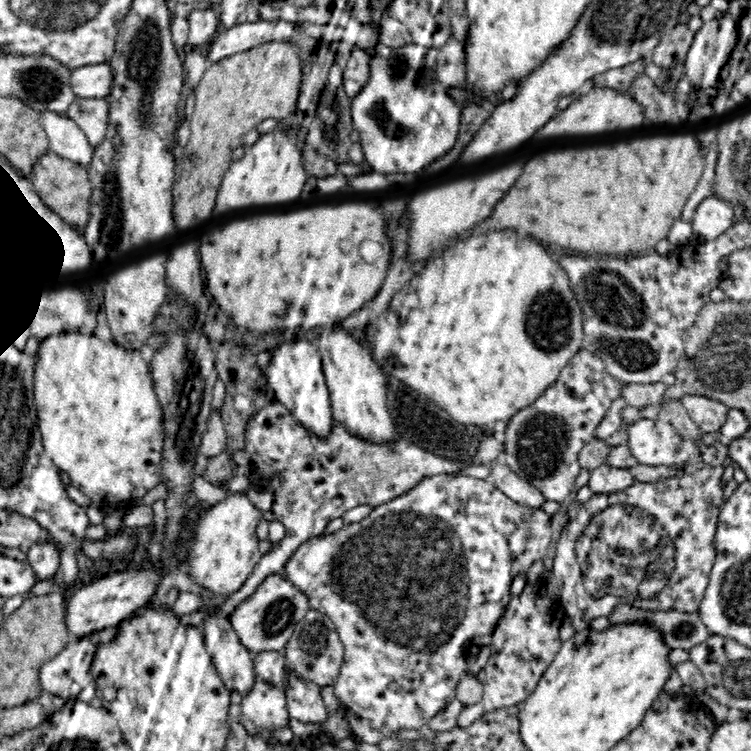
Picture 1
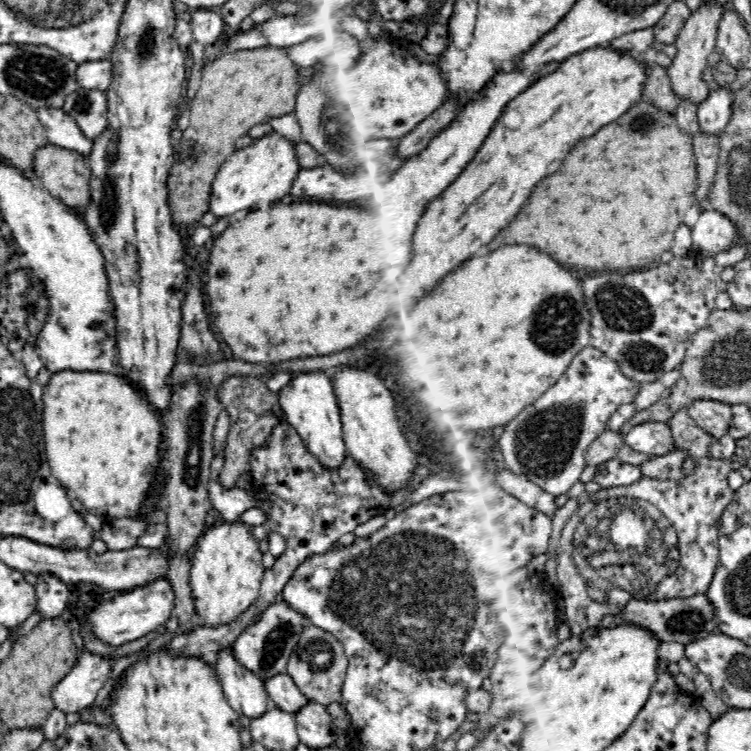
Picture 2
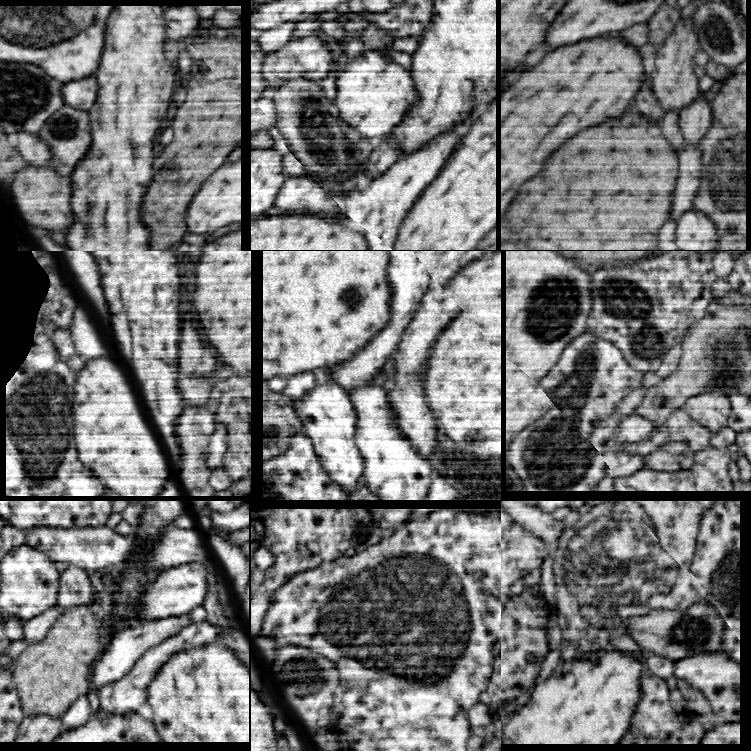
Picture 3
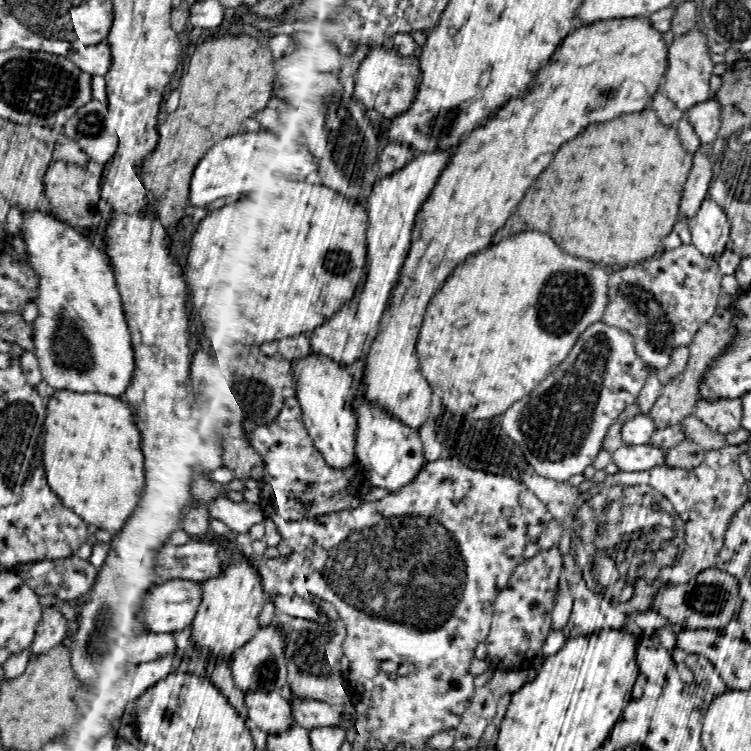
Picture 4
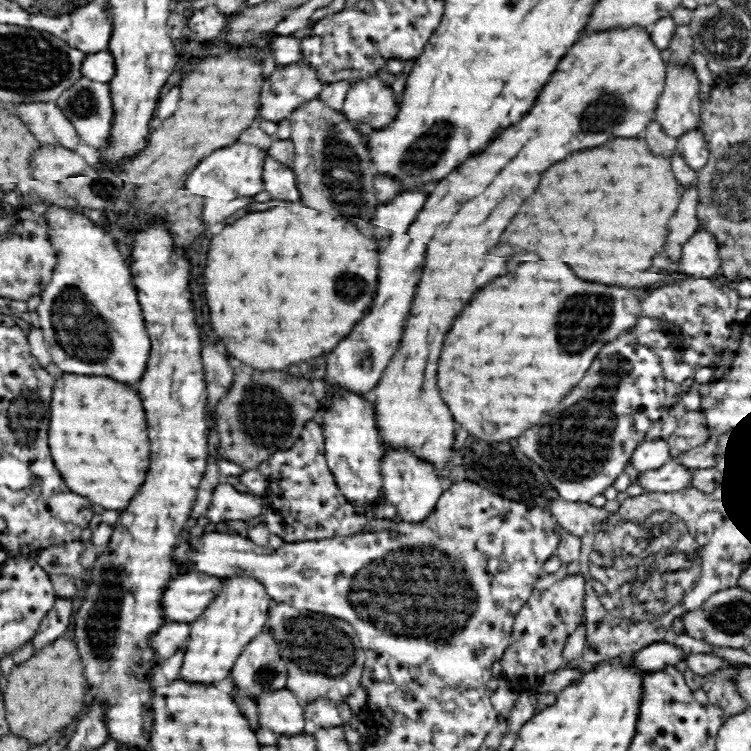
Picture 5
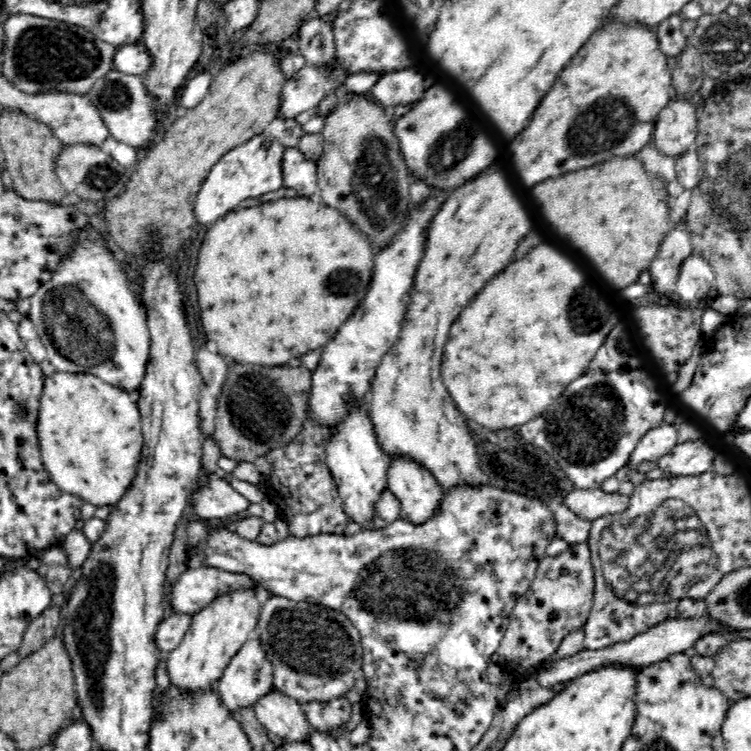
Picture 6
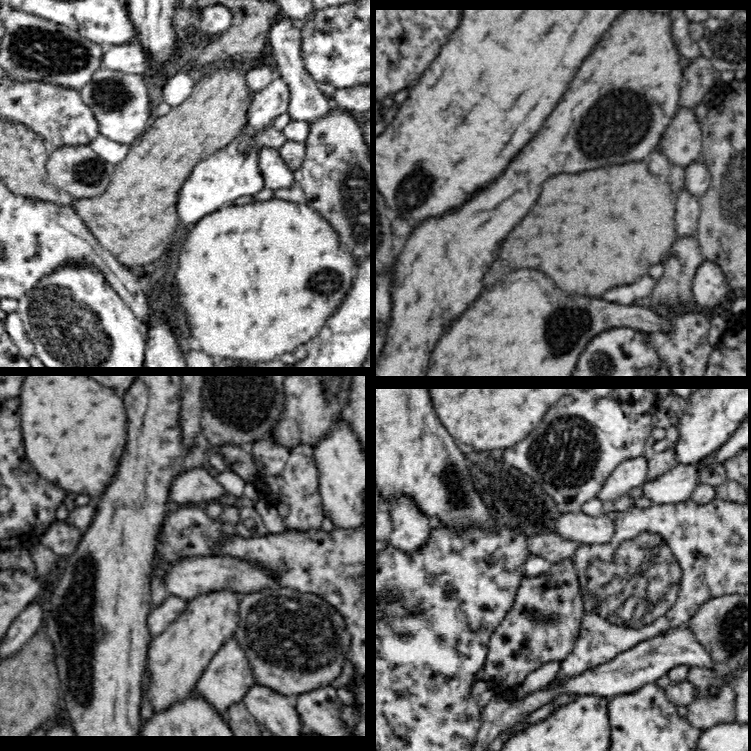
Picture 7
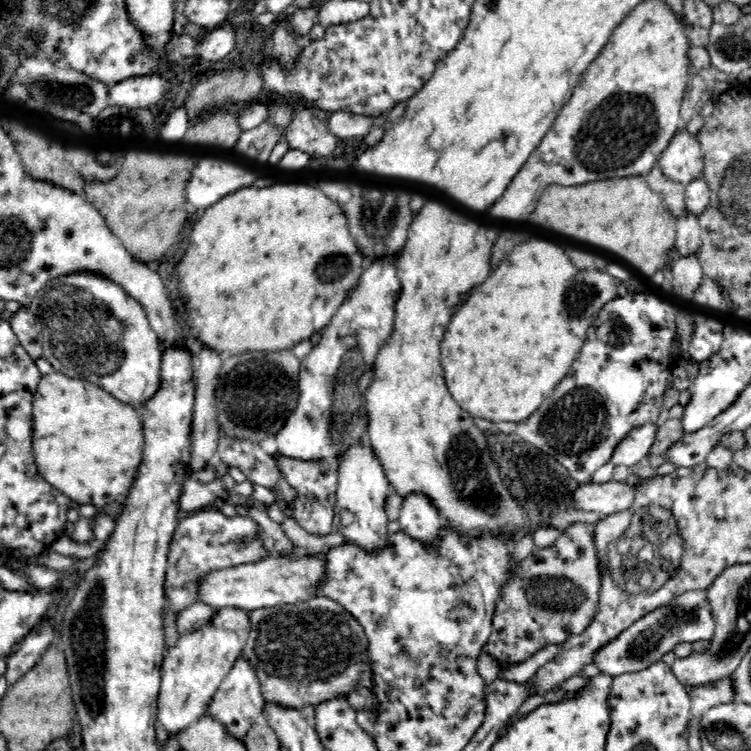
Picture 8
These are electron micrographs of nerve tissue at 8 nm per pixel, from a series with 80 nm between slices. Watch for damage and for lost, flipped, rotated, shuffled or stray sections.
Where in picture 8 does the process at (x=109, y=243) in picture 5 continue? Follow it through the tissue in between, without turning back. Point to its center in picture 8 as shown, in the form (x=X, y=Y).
(x=88, y=328)

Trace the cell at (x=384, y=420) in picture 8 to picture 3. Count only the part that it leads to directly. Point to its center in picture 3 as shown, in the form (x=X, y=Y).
(x=574, y=89)

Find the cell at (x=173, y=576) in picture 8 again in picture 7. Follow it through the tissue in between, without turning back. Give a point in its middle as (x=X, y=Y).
(x=189, y=533)

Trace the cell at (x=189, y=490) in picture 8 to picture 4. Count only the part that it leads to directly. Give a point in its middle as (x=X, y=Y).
(x=240, y=517)

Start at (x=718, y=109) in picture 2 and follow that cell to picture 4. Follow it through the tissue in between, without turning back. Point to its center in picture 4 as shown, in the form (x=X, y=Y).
(x=705, y=119)

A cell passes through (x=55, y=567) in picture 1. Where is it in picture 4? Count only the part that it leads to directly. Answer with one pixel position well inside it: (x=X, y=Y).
(x=53, y=631)

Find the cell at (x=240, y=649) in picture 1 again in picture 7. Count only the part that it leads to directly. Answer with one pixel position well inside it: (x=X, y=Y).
(x=275, y=711)

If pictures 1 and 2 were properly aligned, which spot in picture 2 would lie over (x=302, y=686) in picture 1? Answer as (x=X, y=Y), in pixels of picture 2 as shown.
(x=307, y=702)

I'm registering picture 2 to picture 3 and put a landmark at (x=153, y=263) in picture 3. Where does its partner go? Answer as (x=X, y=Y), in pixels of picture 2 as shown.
(x=161, y=254)

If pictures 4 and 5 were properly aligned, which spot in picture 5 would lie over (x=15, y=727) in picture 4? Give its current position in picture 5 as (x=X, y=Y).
(x=23, y=707)

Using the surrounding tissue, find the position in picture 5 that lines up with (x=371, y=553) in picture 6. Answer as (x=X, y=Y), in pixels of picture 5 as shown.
(x=375, y=560)

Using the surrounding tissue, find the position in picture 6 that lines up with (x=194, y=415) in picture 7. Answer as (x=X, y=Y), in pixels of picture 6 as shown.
(x=210, y=426)

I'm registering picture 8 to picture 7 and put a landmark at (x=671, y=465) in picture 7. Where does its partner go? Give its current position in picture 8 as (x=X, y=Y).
(x=682, y=428)

